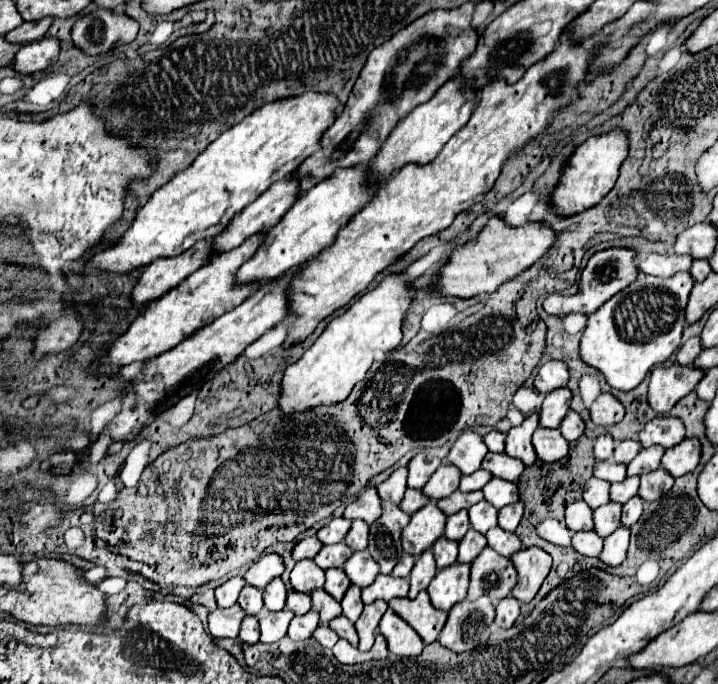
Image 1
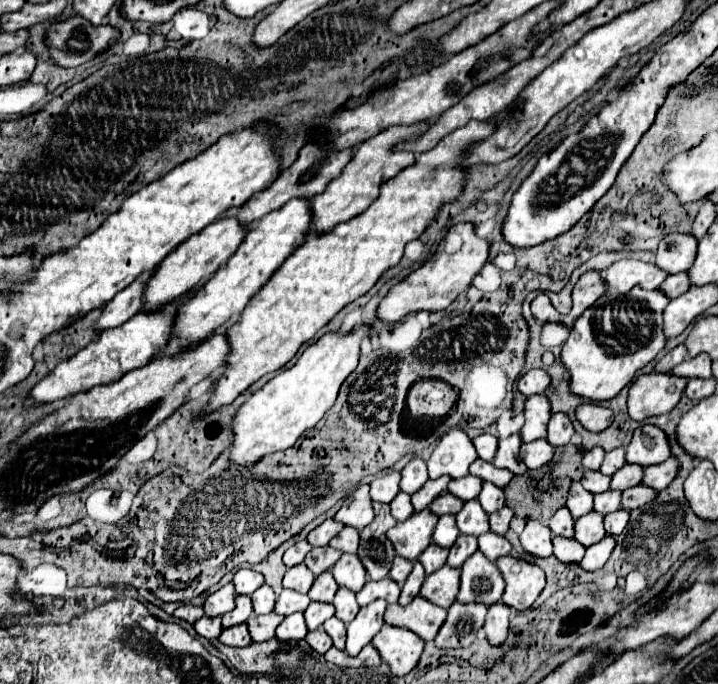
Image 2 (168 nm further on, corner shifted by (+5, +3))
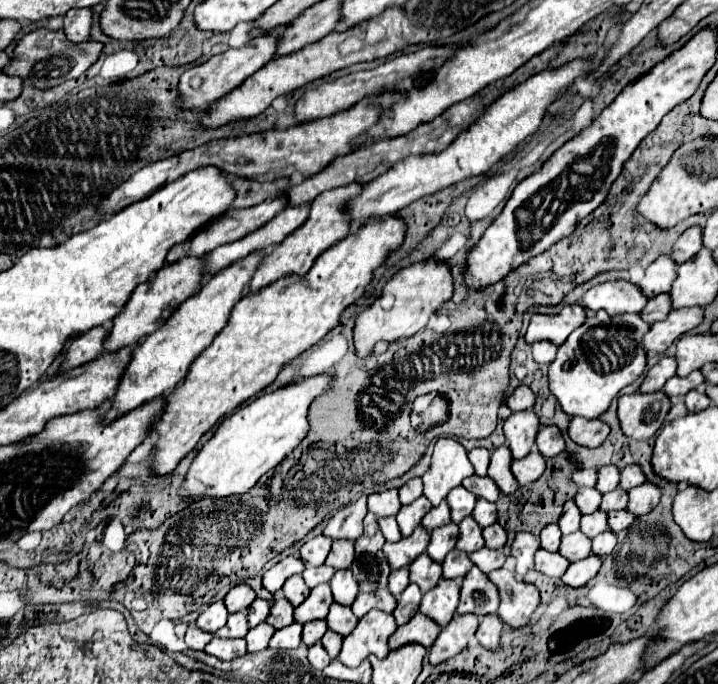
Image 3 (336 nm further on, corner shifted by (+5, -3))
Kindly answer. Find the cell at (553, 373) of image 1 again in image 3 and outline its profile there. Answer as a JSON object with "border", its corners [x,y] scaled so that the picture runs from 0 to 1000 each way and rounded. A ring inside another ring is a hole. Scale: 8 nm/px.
{"border":[[[724,563],[719,566],[702,586],[713,604],[721,604],[721,601],[733,601],[733,598],[741,598],[744,595],[744,575],[733,566],[733,563]]]}

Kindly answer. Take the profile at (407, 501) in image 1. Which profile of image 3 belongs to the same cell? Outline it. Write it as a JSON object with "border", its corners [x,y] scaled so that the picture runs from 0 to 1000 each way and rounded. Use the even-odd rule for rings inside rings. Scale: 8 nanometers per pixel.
{"border":[[[538,756],[538,759],[526,759],[526,768],[529,768],[529,776],[532,782],[538,785],[538,791],[557,791],[560,782],[557,782],[557,773],[552,768],[552,759],[549,756]]]}

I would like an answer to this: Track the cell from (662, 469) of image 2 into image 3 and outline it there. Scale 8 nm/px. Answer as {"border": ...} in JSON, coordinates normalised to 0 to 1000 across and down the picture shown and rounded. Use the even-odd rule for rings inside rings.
{"border":[[[897,706],[891,712],[877,715],[872,747],[886,756],[894,756],[894,753],[905,750],[916,738],[916,732],[919,732],[919,715],[908,706]]]}

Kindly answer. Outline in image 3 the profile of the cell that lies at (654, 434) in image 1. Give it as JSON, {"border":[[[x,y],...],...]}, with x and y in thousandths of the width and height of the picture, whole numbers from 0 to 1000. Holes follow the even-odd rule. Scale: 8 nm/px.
{"border":[[[877,680],[877,683],[866,686],[864,712],[866,712],[869,718],[875,718],[875,715],[880,715],[880,712],[889,712],[889,709],[894,709],[897,703],[900,703],[900,697],[897,697],[894,689],[889,686],[889,680]]]}

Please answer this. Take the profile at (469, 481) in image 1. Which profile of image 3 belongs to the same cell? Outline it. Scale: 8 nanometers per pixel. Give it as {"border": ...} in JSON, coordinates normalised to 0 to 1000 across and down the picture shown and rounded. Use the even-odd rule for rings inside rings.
{"border":[[[632,712],[624,727],[621,727],[624,738],[627,738],[627,753],[630,753],[630,765],[641,765],[646,756],[652,756],[663,738],[663,727],[643,715],[643,712]]]}

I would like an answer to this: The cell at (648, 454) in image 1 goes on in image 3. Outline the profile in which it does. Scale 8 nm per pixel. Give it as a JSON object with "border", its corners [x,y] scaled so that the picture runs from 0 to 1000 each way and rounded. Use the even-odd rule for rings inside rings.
{"border":[[[861,712],[850,721],[844,721],[838,727],[838,735],[836,735],[836,744],[841,750],[850,750],[850,747],[864,747],[872,741],[872,732],[875,732],[875,721],[866,721]]]}

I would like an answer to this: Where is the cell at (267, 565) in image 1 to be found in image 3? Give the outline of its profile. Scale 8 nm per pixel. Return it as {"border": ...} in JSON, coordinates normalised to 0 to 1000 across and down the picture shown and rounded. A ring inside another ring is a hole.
{"border":[[[334,852],[326,858],[326,864],[318,864],[318,870],[312,873],[312,885],[318,890],[318,896],[331,896],[337,890],[345,890],[345,885],[357,876],[357,867],[351,864],[351,858]]]}

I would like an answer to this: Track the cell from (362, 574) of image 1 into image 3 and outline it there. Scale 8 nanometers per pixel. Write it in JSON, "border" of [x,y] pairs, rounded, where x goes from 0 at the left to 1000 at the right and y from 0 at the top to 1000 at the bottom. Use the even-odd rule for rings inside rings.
{"border":[[[487,832],[468,835],[465,844],[460,846],[460,858],[462,858],[465,879],[474,885],[490,885],[499,870],[499,852],[493,849],[493,841],[487,838]]]}

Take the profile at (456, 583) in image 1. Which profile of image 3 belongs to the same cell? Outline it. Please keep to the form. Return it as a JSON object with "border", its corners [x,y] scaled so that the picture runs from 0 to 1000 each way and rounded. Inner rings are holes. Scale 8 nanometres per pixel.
{"border":[[[613,846],[610,855],[588,873],[585,893],[602,908],[607,908],[613,917],[621,917],[632,902],[632,893],[638,887],[638,873],[641,873],[638,852]]]}

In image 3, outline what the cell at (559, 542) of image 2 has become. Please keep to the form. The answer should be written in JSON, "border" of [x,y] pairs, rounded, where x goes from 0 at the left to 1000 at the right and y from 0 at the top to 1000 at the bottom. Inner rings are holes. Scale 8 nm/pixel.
{"border":[[[749,803],[744,811],[744,832],[763,844],[783,844],[788,829],[791,820],[783,817],[780,808],[760,808],[758,803]]]}

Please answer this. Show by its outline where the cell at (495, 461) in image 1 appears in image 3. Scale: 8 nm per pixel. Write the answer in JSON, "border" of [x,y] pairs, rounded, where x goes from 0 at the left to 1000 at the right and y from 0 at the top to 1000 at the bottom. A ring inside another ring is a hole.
{"border":[[[657,694],[649,703],[643,703],[643,712],[649,712],[666,730],[677,730],[677,732],[685,732],[685,735],[694,730],[694,712],[688,712],[688,703],[682,703],[682,697]]]}

